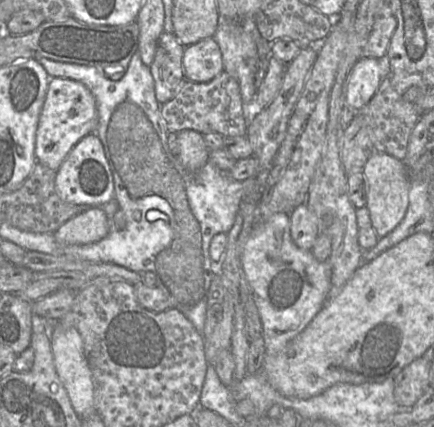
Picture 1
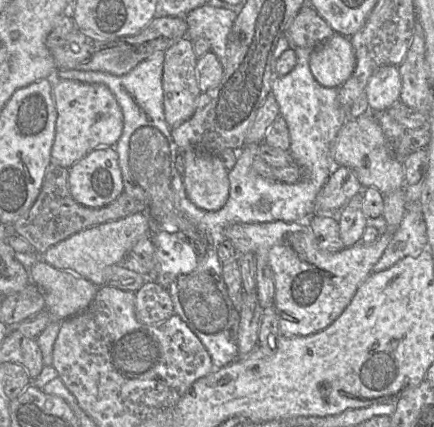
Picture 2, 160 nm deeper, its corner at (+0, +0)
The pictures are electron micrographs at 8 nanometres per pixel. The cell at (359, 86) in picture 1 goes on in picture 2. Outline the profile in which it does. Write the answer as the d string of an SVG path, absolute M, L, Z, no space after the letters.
M380 67L369 79L365 95L372 111L383 111L400 100L401 78L398 67Z

